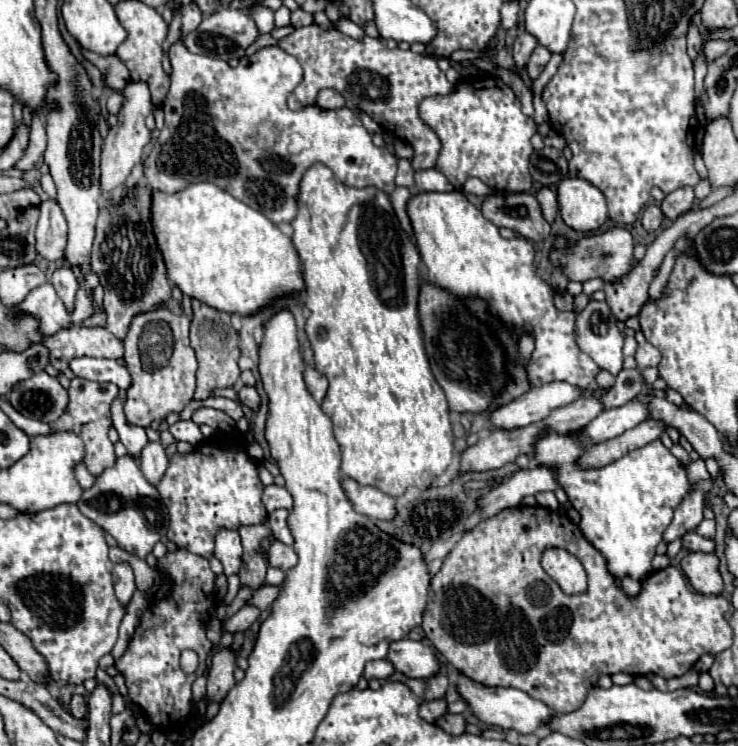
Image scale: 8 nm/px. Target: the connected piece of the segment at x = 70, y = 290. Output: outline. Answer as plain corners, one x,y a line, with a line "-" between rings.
64,263
62,267
58,267
58,269
54,271
54,275
52,275
50,283
52,283
52,287
56,289
58,297
62,299
64,307
66,307
68,311
72,311
72,309
74,309
76,291
78,291
78,281
76,281
76,277
74,277
74,273
72,273
70,265
68,265
68,263

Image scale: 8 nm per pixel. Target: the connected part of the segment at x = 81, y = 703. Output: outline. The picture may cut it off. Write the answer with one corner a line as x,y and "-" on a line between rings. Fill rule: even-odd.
74,695
74,697
72,697
72,701
70,701
70,711
72,711
72,715
78,717
78,719
86,717
86,701
84,701
82,695

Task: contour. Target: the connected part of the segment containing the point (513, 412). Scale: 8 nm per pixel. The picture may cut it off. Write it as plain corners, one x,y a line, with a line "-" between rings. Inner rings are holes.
548,383
546,387
532,387
528,393
524,393
522,397
514,399
514,401
510,401
508,405
496,407
490,413
490,421
492,421
494,427
504,429
504,431
514,431
514,429
520,429
520,427
528,427
532,423
538,423
538,421
546,419
554,409
560,409
560,407
572,403
574,399
578,399
578,395
588,393
588,391
590,389
578,391
578,387
570,387
568,383

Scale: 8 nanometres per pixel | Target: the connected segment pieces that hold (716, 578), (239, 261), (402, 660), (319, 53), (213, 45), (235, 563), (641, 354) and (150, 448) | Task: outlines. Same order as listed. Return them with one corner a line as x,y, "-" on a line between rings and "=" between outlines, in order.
688,553
680,563
690,585
702,595
720,595
722,577
714,553
=
190,183
182,191
172,195
154,191
150,205
150,223
168,271
168,279
178,285
184,295
204,301
214,309
238,315
252,315
274,297
298,293
304,287
300,259
290,237
286,237
260,211
240,203
228,191
220,189
214,183
=
400,639
398,643
390,643
386,659
410,679
430,679
440,671
440,657
428,641
=
318,25
300,27
292,35
278,41
278,45
286,53
294,55
304,69
300,85
288,97
288,107
292,111
314,105
320,89
336,89
346,101
354,101
356,107
368,113
388,135
412,145
414,169
434,167
440,139
420,121
418,103
424,97
448,95
452,91
452,83
446,81
446,75
438,69
434,57
416,55
402,49
388,49
380,39
372,37
356,41
338,29
322,29
=
226,7
210,17
204,17
200,27
184,39
184,45
188,47
190,53
200,53
200,55
208,55
214,59
230,61
230,59
242,59
246,55
246,49
256,39
258,39
258,29
256,29
254,19
238,7
=
222,529
216,535
216,549
214,549
214,557
220,559
220,563
224,565
224,575
236,575
240,565
242,565
242,541
238,531
230,531
230,529
=
641,331
635,332
635,338
638,339
638,351
636,351
636,363
638,367
646,369
646,367
656,367
662,359
660,351
656,347
652,347
650,343
646,343
644,335
=
148,441
146,447
142,449
140,453
140,469
142,473
146,475
146,479
150,479
150,483
158,483
158,479
164,475
166,471
166,463
168,463
168,457
166,457
166,451
164,447
160,445
160,441

